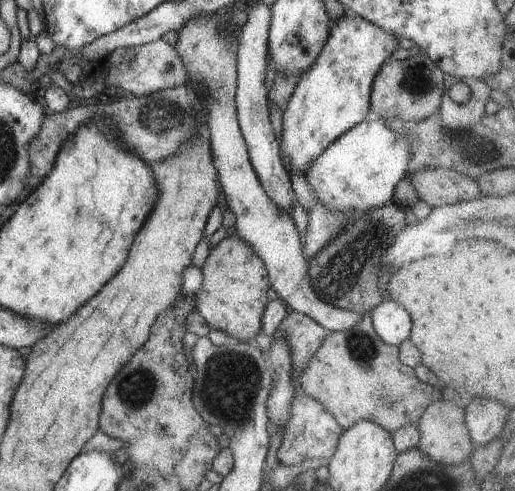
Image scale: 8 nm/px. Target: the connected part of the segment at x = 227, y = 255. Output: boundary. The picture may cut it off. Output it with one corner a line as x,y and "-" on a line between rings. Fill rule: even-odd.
226,235
210,250
202,267
202,277
202,286
193,297
207,325
239,341
254,341
255,335
261,332
261,317
269,305
267,291
270,287
265,263
255,249
237,235

